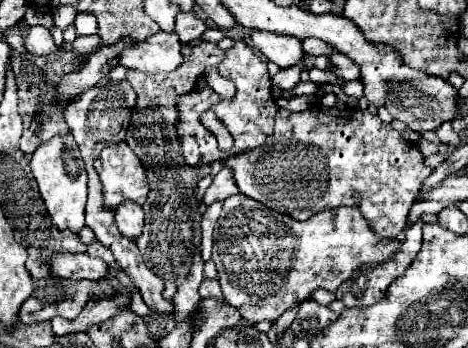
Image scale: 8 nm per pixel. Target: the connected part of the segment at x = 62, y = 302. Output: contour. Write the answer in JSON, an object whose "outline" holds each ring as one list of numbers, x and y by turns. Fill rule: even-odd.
{"outline":[[114,270,108,272,108,278,102,282,88,282,88,280,62,280,62,278,46,278,36,282,36,290,32,292,32,298,28,298,22,306,20,306,20,322,22,324,32,324,32,322,40,322,40,320,52,320,54,316,62,316,62,318,76,318,78,312,84,308,84,304,94,296,94,294,108,294,110,288,114,284]]}

